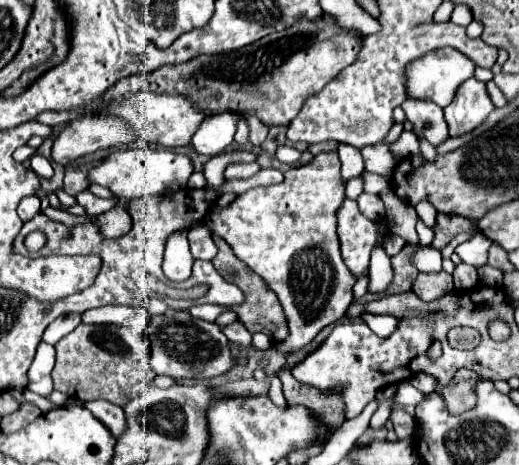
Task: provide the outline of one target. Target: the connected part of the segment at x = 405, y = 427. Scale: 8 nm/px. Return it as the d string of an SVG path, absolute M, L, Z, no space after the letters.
M396 408L396 410L392 410L390 418L394 422L394 432L398 434L398 438L410 438L412 436L412 432L414 432L414 418L408 412Z

